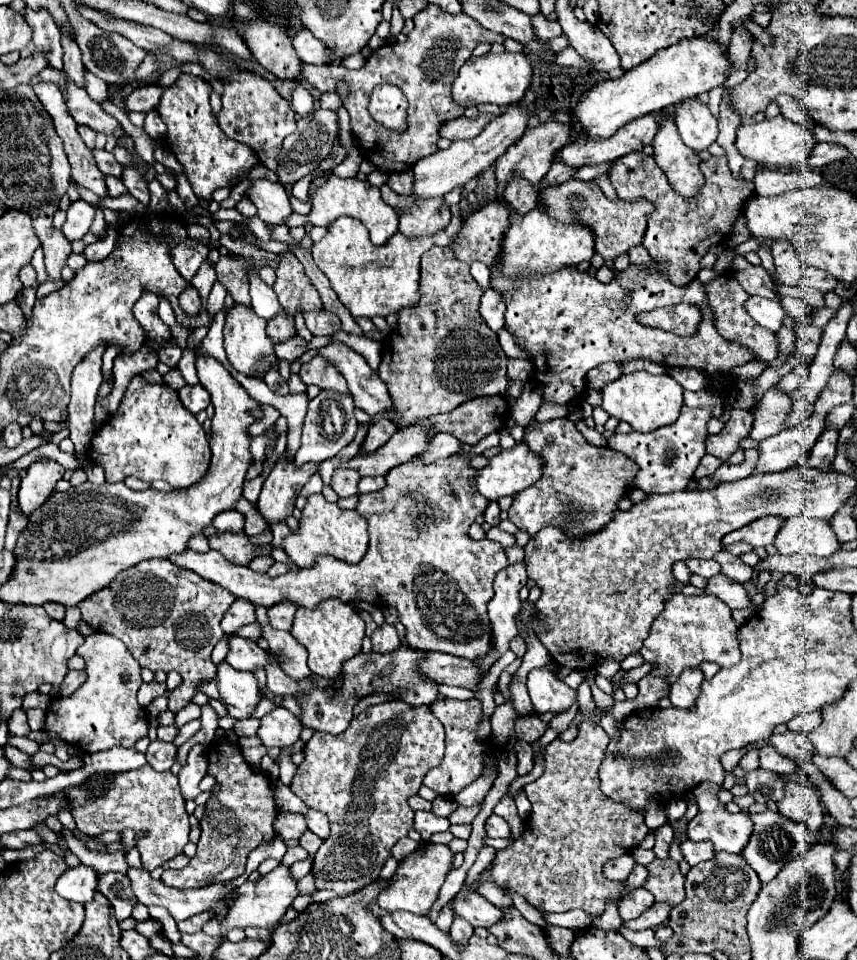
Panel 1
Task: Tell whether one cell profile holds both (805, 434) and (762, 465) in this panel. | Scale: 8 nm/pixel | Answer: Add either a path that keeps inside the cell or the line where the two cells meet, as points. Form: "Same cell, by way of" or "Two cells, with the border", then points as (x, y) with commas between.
Same cell, by way of (799, 452)

